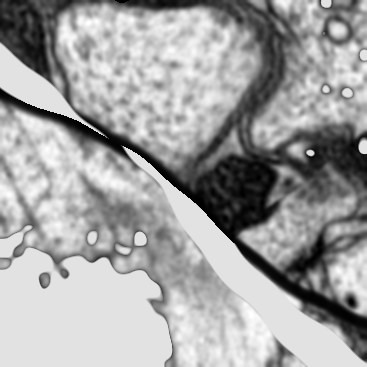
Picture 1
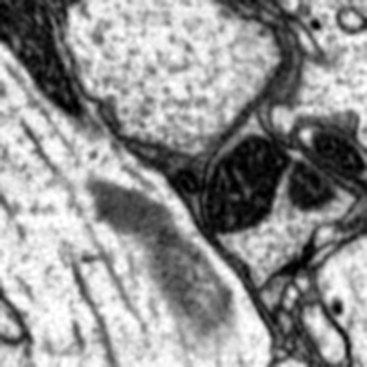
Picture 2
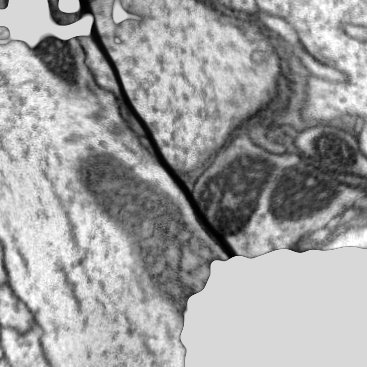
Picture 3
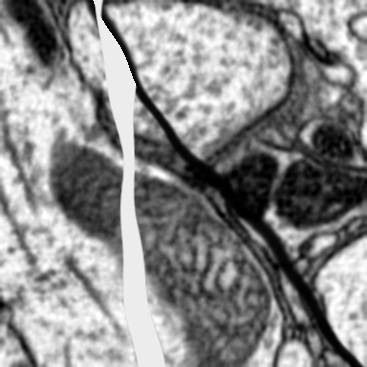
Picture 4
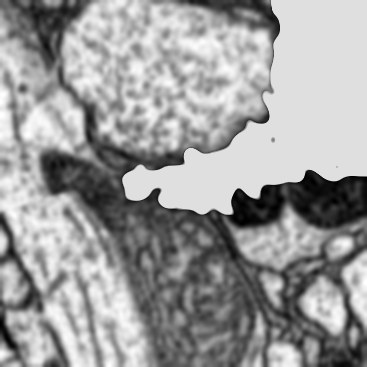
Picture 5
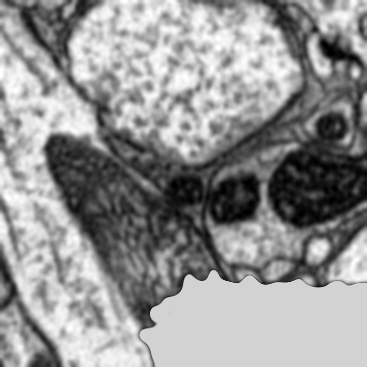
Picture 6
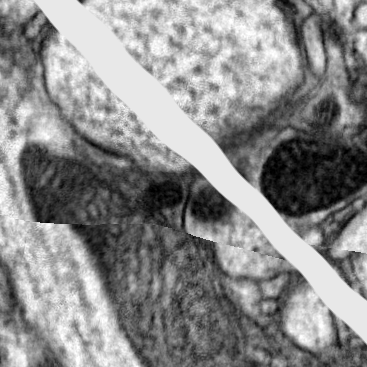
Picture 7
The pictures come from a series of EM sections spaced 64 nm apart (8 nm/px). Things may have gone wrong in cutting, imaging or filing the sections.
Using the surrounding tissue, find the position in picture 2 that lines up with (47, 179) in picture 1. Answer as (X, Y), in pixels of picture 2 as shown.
(51, 171)

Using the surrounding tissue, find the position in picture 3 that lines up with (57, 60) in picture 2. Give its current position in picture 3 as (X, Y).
(71, 53)

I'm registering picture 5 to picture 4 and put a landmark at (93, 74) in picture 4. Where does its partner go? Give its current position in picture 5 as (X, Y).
(85, 89)

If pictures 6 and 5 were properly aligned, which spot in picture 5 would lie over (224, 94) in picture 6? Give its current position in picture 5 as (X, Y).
(210, 102)

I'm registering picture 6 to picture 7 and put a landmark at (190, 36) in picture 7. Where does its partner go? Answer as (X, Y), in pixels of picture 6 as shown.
(190, 57)

